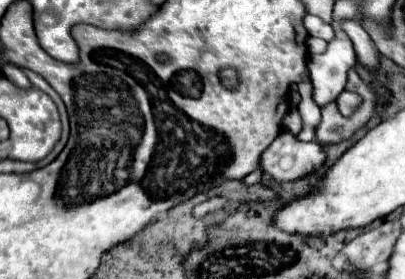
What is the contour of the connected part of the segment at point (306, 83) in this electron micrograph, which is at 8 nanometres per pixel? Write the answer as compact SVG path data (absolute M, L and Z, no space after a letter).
M309 75L299 85L299 95L301 95L301 103L299 103L299 113L305 121L305 129L297 135L297 139L301 141L313 141L315 139L315 125L321 121L321 111L317 107L317 103L311 97L311 81Z

